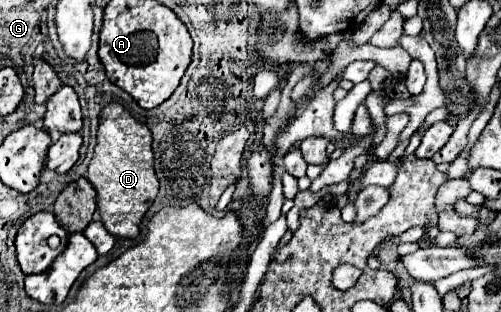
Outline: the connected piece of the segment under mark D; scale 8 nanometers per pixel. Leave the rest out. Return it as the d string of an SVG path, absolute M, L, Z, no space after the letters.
M118 102L108 104L100 112L98 144L94 148L94 158L88 166L88 180L96 188L98 212L104 226L114 236L136 238L140 232L140 220L144 218L146 210L158 194L158 178L154 172L150 130L134 120L130 112Z

